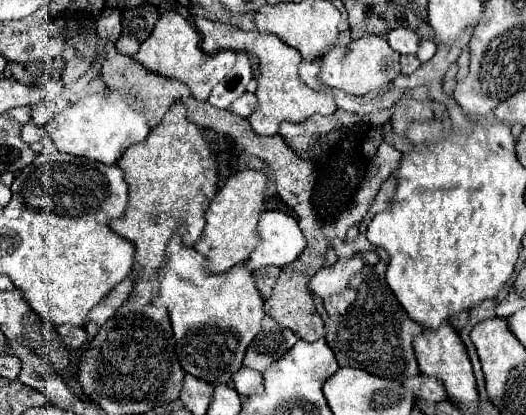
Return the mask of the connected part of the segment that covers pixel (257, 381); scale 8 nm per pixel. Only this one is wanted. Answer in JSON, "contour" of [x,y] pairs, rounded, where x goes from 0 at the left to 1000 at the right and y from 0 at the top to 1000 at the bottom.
{"contour":[[[470,884],[454,889],[443,904],[443,923],[447,923],[447,937],[458,952],[481,952],[481,947],[500,942],[500,904],[492,894],[481,894],[481,889],[470,889]]]}

